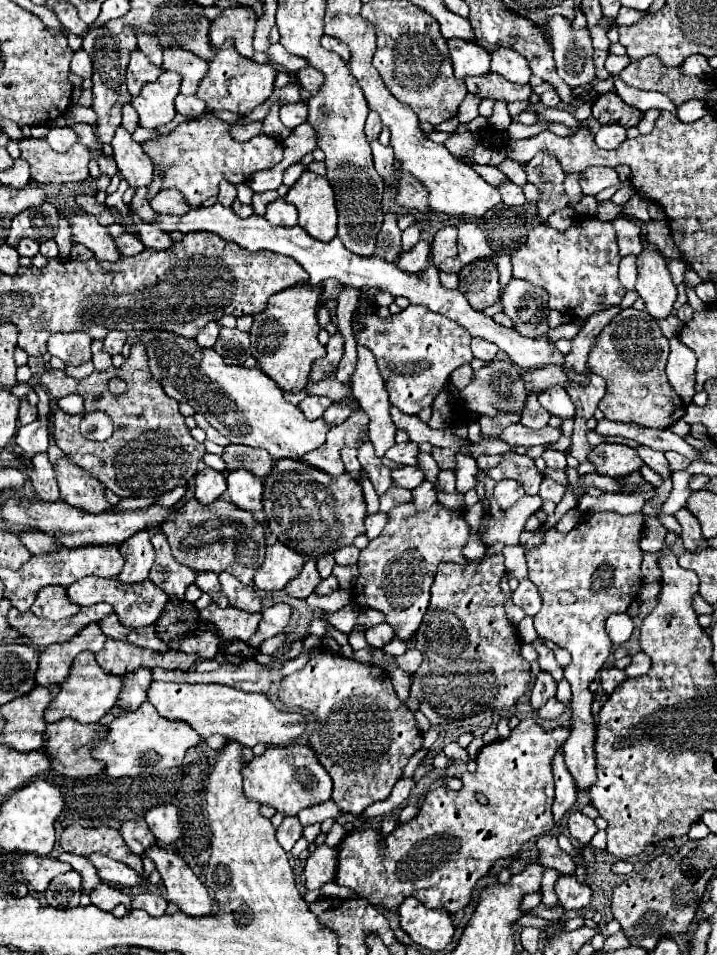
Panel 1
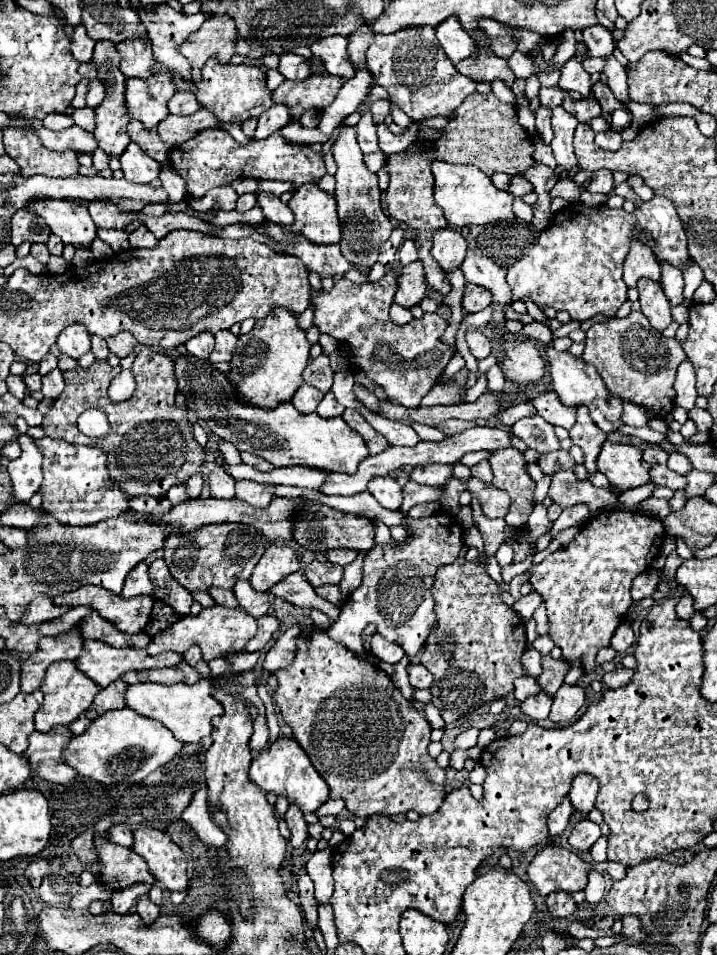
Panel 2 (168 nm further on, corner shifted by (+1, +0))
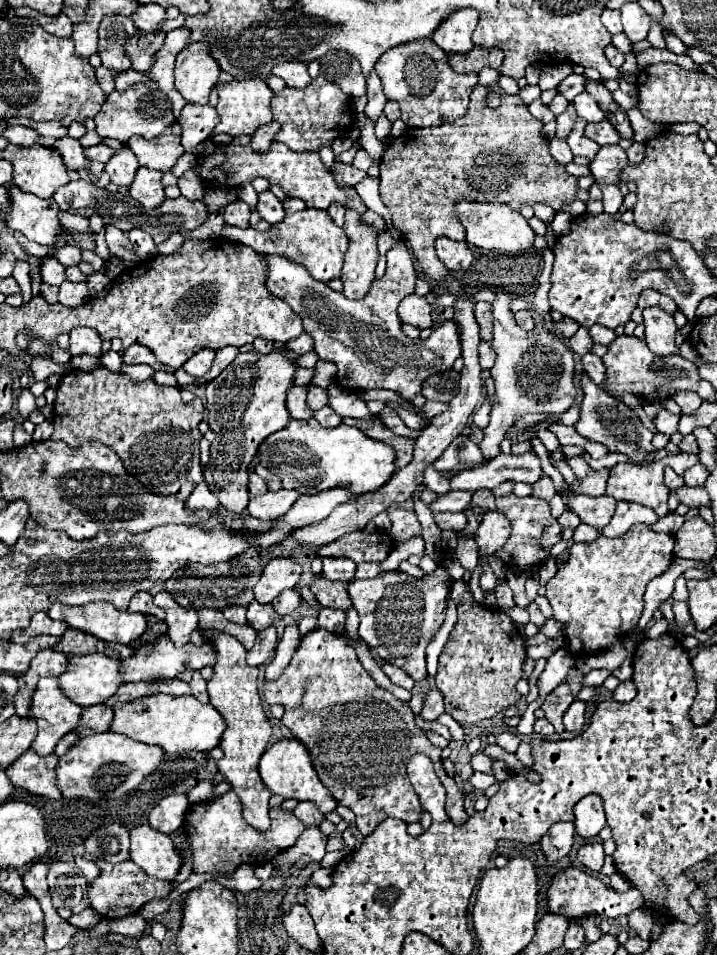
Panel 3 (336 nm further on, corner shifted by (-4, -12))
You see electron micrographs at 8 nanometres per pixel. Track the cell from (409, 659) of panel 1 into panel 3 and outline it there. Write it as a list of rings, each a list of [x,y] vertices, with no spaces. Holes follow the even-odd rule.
[[[436,688],[428,690],[426,696],[424,696],[422,716],[424,716],[426,720],[436,720],[442,712],[444,712],[444,698],[442,698],[440,690],[436,690]]]

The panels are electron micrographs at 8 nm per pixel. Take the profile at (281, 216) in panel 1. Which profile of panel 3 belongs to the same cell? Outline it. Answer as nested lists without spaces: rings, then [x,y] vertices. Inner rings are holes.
[[[270,190],[258,194],[258,212],[270,224],[278,224],[286,216],[286,212],[282,208],[282,202]]]

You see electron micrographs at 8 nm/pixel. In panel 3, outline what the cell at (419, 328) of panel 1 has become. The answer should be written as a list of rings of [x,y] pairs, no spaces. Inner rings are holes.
[[[400,240],[386,258],[386,274],[374,280],[370,292],[358,300],[350,300],[342,292],[330,290],[324,282],[314,280],[304,266],[280,256],[268,256],[268,290],[286,300],[290,308],[302,316],[304,332],[314,338],[318,356],[338,366],[336,380],[340,386],[348,390],[388,388],[412,402],[420,394],[426,378],[452,368],[454,360],[460,356],[460,338],[452,320],[436,328],[428,340],[410,340],[404,336],[396,308],[404,296],[414,292],[416,272],[412,254],[406,242]]]

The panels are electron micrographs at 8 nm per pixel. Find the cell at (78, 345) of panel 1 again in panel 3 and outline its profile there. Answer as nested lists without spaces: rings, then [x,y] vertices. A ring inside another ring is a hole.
[[[74,328],[70,332],[70,354],[72,356],[82,356],[82,354],[100,356],[100,346],[102,346],[102,340],[98,332],[92,328]]]

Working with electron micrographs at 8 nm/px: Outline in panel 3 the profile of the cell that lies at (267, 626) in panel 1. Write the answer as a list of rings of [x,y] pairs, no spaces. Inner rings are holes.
[[[270,626],[262,632],[258,632],[258,640],[254,644],[252,650],[248,650],[248,666],[260,666],[264,664],[272,652],[276,650],[276,644],[278,644],[278,636],[276,636],[276,628]]]

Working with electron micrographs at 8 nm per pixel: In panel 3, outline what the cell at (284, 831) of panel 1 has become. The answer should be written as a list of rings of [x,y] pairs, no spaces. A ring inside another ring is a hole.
[[[298,802],[294,808],[294,816],[304,824],[304,826],[318,826],[322,822],[322,814],[312,802]]]

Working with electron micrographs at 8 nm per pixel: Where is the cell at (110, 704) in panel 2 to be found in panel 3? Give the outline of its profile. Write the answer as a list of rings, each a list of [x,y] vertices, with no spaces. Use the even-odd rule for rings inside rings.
[[[96,704],[96,706],[88,706],[82,710],[82,720],[76,728],[76,732],[80,736],[90,736],[90,734],[98,734],[98,732],[106,732],[112,724],[114,718],[114,710],[108,708],[106,704]]]

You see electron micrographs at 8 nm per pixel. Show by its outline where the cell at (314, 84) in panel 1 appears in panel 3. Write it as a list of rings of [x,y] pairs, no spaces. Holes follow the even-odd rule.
[[[284,62],[284,64],[276,64],[272,70],[274,76],[280,76],[286,86],[290,88],[304,88],[312,82],[310,74],[308,74],[308,66],[304,62]]]

